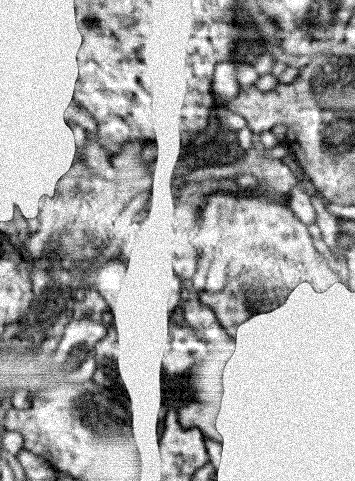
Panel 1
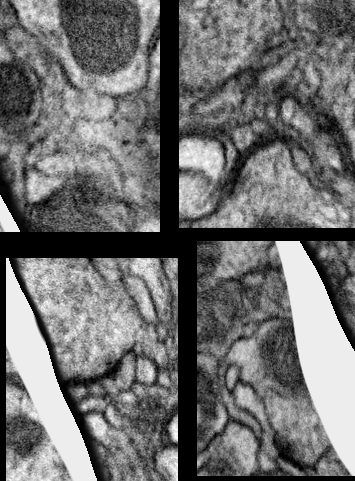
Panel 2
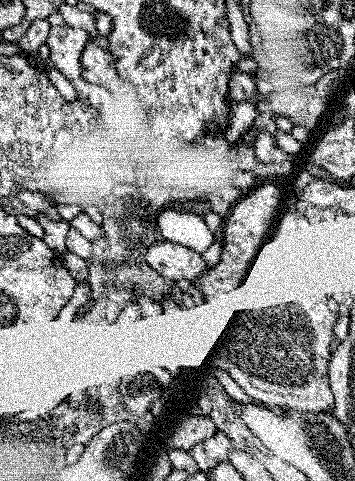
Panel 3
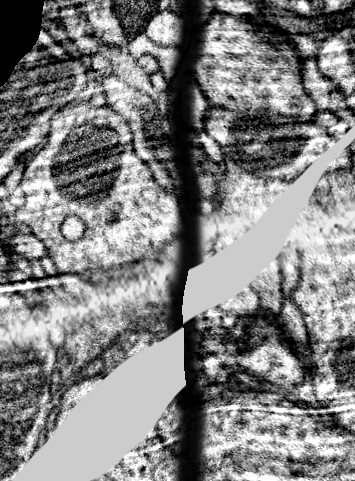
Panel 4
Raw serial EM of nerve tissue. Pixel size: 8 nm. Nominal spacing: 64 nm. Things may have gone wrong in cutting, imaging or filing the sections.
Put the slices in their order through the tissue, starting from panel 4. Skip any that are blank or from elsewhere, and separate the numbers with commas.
4, 2, 3, 1

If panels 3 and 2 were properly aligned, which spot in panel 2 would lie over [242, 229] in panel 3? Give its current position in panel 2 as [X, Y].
[255, 176]

